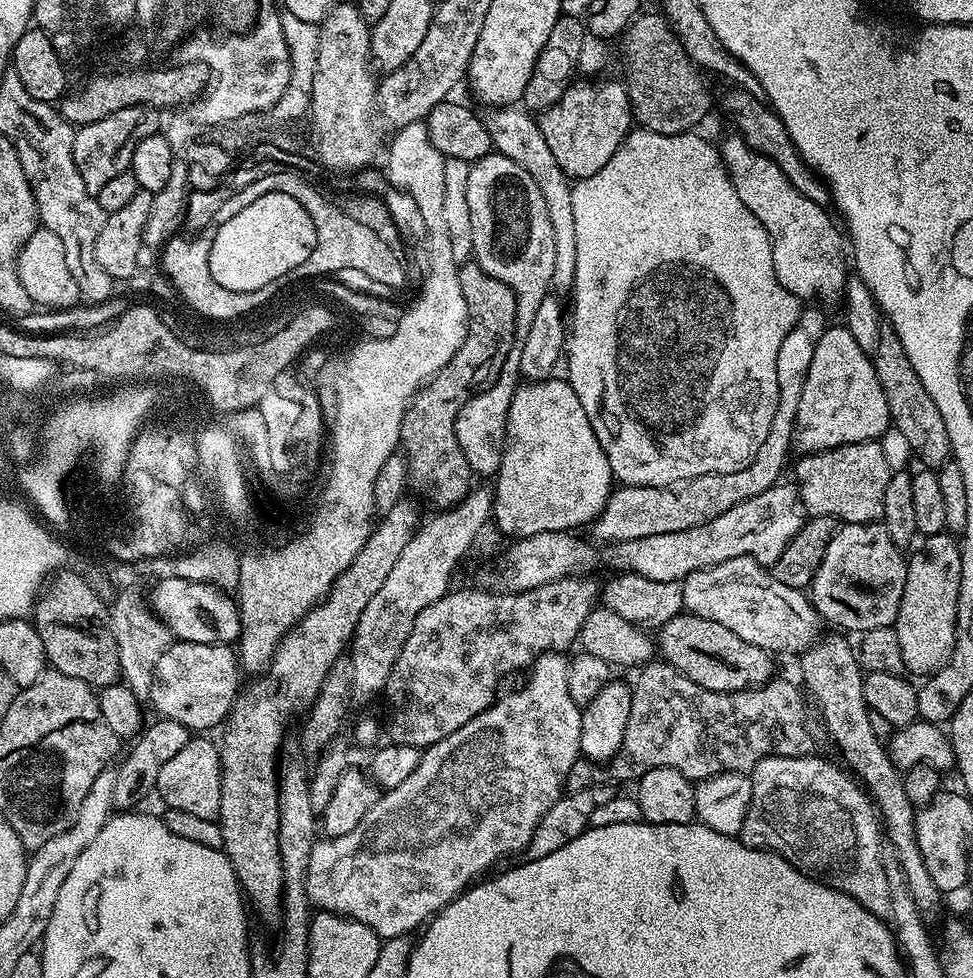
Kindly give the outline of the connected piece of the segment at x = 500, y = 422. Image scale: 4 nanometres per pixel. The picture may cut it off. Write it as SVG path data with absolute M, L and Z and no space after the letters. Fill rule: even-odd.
M516 358L502 362L502 374L498 374L498 378L490 387L470 397L458 414L456 419L459 438L457 446L466 454L466 462L472 467L477 477L492 478L500 471L500 456L504 453L504 435L506 434L504 409L510 410L512 395L516 393L520 379L519 362ZM492 430L494 430L494 444L492 444Z

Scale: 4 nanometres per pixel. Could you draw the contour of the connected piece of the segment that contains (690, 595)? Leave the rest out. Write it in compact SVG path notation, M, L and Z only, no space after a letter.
M730 558L713 568L703 568L684 577L680 584L683 611L698 618L710 618L718 626L738 634L742 642L758 646L770 654L799 654L817 639L818 613L811 599L801 589L778 582L765 565L754 558Z

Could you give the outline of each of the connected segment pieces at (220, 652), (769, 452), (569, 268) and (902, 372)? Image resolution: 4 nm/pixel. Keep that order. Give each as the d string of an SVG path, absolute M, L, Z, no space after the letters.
M185 640L173 642L158 658L156 669L152 675L150 701L157 708L159 715L166 720L173 720L189 730L196 728L212 728L223 725L238 695L238 687L242 670L238 665L238 656L227 644L195 644Z
M792 328L786 334L786 339L788 344L792 344L792 340L800 340L800 348L778 350L778 406L770 422L770 434L766 434L766 442L758 446L758 454L754 454L750 466L734 470L730 474L702 474L661 488L637 484L617 487L608 497L600 515L590 524L590 529L598 539L615 542L690 530L718 518L718 514L726 514L730 506L738 506L738 502L746 502L746 498L762 494L762 490L772 487L781 479L780 470L784 466L784 458L788 454L788 448L790 452L793 445L792 430L796 424L798 398L802 394L802 386L806 386L806 374L810 370L810 360L804 356L804 332L795 332Z
M502 106L493 109L489 117L485 119L488 133L491 136L493 149L501 156L510 158L512 162L517 162L533 178L538 190L542 193L543 201L546 203L546 210L550 217L550 224L554 229L554 274L552 275L552 288L557 293L571 293L572 285L576 283L576 259L578 258L578 238L575 233L574 225L574 206L572 187L569 177L567 177L558 166L557 159L550 151L550 146L542 136L537 119L525 109L518 106Z
M883 323L880 327L877 346L871 353L872 365L878 376L879 384L886 394L887 409L890 410L892 426L908 440L915 459L923 463L925 469L936 470L943 467L951 457L949 436L946 434L945 423L927 394L921 380L914 374L913 367L905 357L902 344L898 342L897 334L891 324Z

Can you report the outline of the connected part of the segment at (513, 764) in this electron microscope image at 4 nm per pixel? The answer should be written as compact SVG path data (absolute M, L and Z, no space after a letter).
M546 652L543 656L537 656L532 661L528 674L528 681L525 682L524 688L516 688L513 692L506 693L505 696L503 693L485 712L480 712L474 718L470 718L466 726L454 730L454 734L437 740L429 748L423 749L414 774L410 774L406 782L387 789L377 800L375 806L362 818L362 822L358 822L358 826L350 830L350 834L324 838L312 845L307 870L307 894L309 901L313 905L317 904L315 906L317 909L335 912L337 916L348 916L352 920L369 924L381 941L393 940L395 936L405 935L409 931L407 928L414 928L420 923L423 925L425 921L435 916L455 896L460 895L465 888L469 887L469 884L482 874L479 872L490 867L499 856L506 855L508 851L523 853L527 849L528 842L542 814L546 814L546 810L550 810L550 806L554 806L554 802L560 799L562 789L568 782L568 774L580 756L580 714L582 711L581 705L576 704L570 698L570 692L566 686L568 660L561 653Z

